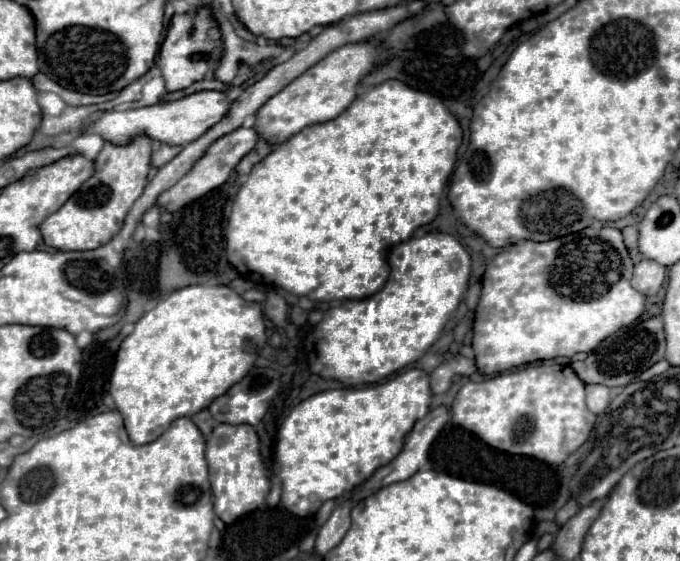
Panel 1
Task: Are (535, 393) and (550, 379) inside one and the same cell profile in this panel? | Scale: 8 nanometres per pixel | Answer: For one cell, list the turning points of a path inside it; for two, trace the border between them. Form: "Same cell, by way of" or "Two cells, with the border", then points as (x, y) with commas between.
Same cell, by way of (543, 386)

